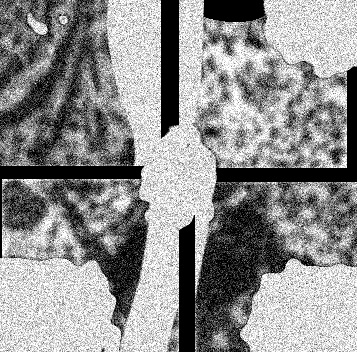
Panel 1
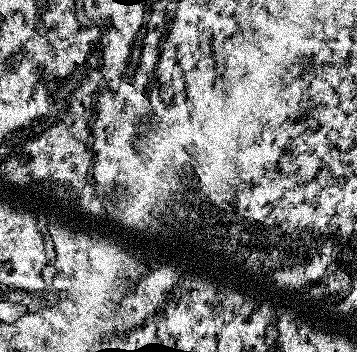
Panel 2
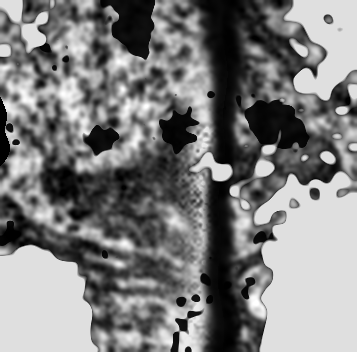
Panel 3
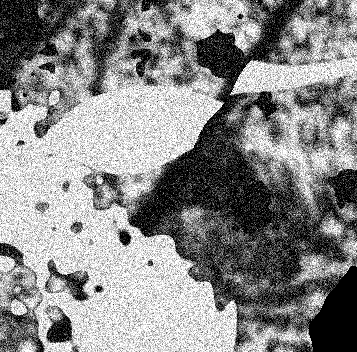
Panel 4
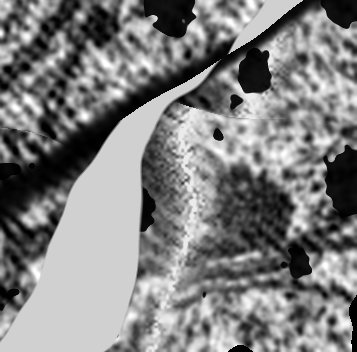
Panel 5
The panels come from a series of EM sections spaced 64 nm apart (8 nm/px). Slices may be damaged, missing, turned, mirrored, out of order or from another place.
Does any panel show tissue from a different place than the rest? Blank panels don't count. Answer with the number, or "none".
none

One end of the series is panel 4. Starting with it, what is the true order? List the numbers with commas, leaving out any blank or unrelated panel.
4, 5, 1, 3, 2

